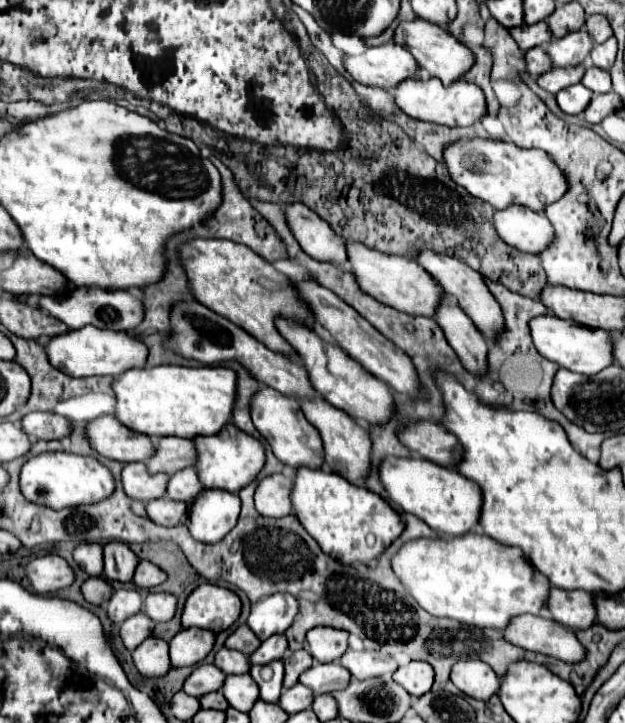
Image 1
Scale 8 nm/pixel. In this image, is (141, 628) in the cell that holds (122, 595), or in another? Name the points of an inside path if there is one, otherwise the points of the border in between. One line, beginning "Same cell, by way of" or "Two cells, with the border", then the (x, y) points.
Two cells, with the border (116, 627), (121, 625), (124, 619), (130, 618), (133, 614), (138, 614), (142, 611)

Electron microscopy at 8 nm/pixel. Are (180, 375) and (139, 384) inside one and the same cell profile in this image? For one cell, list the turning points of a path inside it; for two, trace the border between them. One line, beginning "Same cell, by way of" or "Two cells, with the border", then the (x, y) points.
Same cell, by way of (160, 384)

